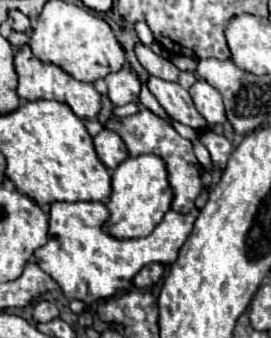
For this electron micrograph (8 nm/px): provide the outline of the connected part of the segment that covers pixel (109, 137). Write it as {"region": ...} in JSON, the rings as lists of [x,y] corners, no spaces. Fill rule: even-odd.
{"region":[[[102,129],[96,137],[94,137],[94,147],[96,153],[100,157],[100,161],[108,167],[108,169],[116,169],[124,159],[128,159],[128,149],[122,141],[122,137],[112,131],[112,129]]]}

